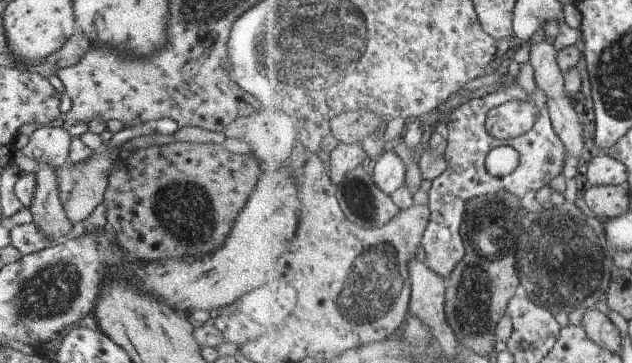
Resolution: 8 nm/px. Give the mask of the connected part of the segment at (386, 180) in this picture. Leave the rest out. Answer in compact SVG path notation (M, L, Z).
M388 147L384 155L370 164L377 185L388 195L392 196L406 182L406 162L399 158L394 151Z

